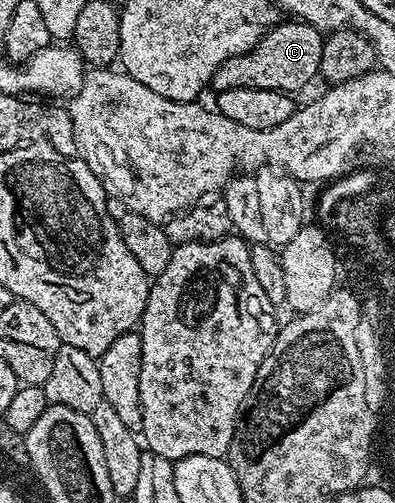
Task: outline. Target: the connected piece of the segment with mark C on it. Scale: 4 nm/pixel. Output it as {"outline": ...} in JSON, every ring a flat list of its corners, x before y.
{"outline":[[281,21,266,32,254,49,222,61,222,65,216,67,211,90,219,93,226,89,274,89,297,93,319,76,324,42,325,36,320,30,308,23]]}

